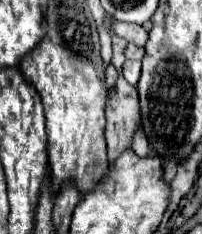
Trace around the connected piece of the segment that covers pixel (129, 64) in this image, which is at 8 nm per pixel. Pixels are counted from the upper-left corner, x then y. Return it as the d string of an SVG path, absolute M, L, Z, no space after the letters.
M126 61L122 73L124 73L124 79L126 79L130 85L136 85L138 79L140 79L140 61Z

